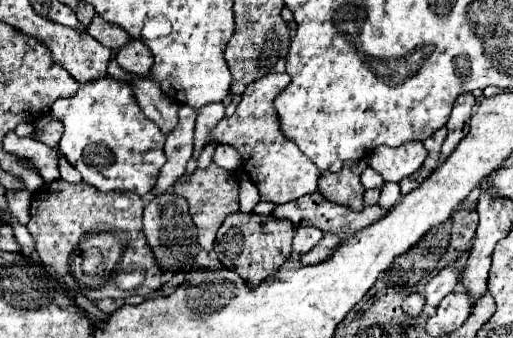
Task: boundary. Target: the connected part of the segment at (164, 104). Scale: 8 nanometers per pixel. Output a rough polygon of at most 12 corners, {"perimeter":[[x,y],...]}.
{"perimeter":[[114,58],[108,74],[132,84],[142,112],[164,134],[178,120],[172,102],[154,80],[124,72]]}

